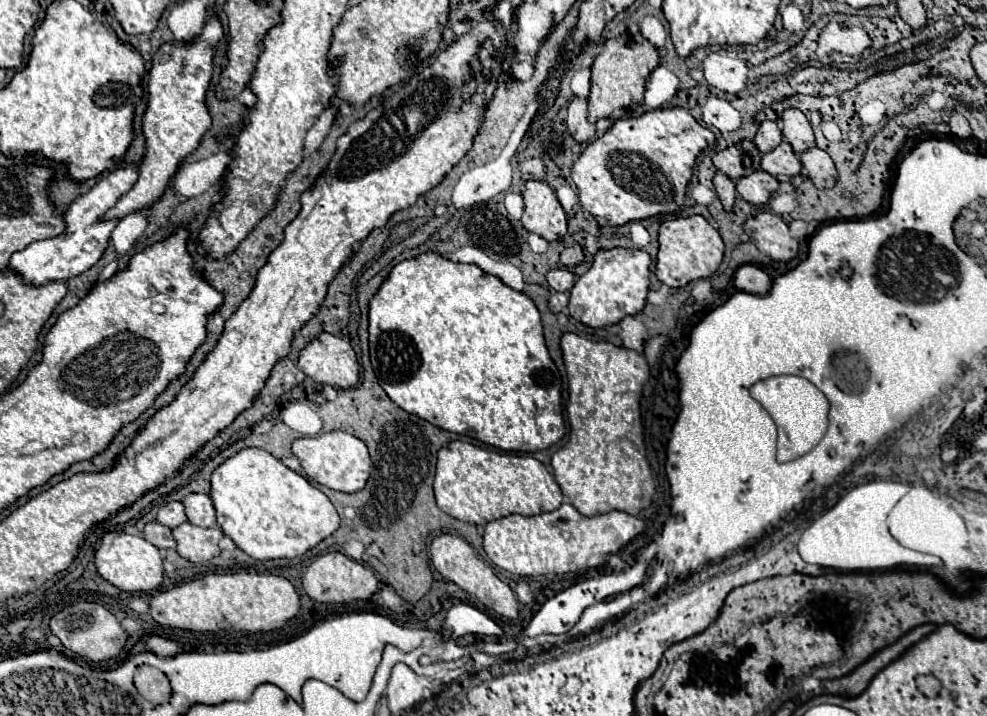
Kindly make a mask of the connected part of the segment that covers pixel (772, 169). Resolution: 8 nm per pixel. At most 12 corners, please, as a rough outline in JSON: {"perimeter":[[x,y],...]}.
{"perimeter":[[789,142],[763,154],[761,168],[771,176],[795,176],[801,160]]}

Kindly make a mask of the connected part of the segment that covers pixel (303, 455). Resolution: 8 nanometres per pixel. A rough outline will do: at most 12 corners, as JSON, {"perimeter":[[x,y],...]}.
{"perimeter":[[343,430],[293,442],[309,478],[363,490],[365,442]]}

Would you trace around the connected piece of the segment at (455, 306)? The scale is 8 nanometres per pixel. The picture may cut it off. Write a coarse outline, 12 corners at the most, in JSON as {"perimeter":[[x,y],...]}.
{"perimeter":[[425,252],[369,302],[403,410],[507,452],[565,436],[533,300]]}

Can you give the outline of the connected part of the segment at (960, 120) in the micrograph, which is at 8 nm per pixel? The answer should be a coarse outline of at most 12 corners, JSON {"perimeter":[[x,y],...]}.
{"perimeter":[[951,112],[949,126],[959,138],[971,138],[963,114]]}

